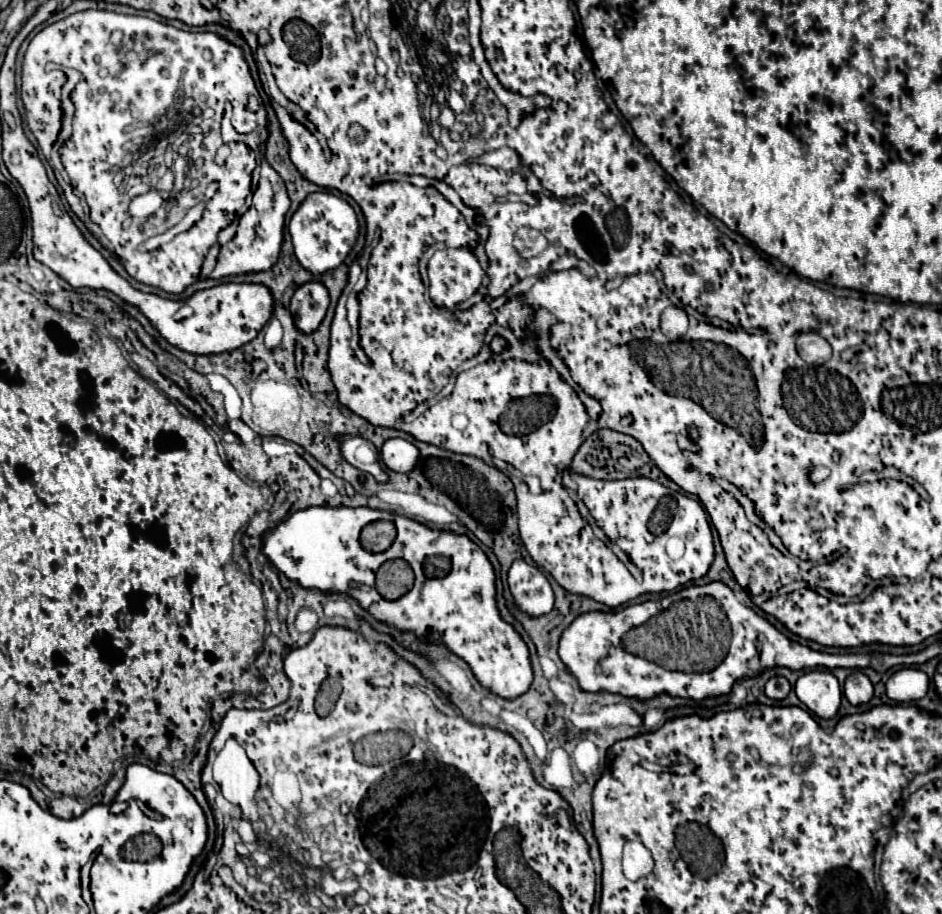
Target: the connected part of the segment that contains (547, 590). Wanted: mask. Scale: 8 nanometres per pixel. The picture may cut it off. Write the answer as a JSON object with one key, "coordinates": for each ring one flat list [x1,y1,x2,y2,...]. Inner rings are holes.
{"coordinates":[[514,561,508,571,508,585,514,601,532,617,546,615,554,607,554,593,548,579,524,561]]}

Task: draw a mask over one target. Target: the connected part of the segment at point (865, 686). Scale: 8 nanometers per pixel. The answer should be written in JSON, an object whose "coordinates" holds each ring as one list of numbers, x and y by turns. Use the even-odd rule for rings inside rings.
{"coordinates":[[854,671,854,673,850,673,846,677,844,695,852,705,862,705,862,703,868,703,872,699,874,687,872,687,870,679,862,671]]}

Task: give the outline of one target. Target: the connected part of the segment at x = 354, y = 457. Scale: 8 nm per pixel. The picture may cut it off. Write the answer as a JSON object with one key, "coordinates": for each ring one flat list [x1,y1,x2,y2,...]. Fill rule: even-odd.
{"coordinates":[[344,435,344,461,348,461,352,467,356,467,360,471,366,471,366,473,374,475,378,481,386,483,388,477,382,471,378,459,376,459,376,449,374,449,372,459,370,459,370,449,374,449,374,447,364,437,360,437,360,435]]}

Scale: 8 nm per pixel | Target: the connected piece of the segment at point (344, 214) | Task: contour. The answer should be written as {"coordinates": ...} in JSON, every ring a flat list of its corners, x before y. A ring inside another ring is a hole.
{"coordinates":[[318,191,318,193,310,193,300,203,300,207,294,211,294,215,290,219,288,231,292,237,294,253,296,253,298,261,302,263,302,267,314,275,322,275,322,273,338,267,346,259,346,255,350,253,350,249,354,247,356,237,358,237,358,221,356,221,356,213,348,201,336,197,328,191]]}

